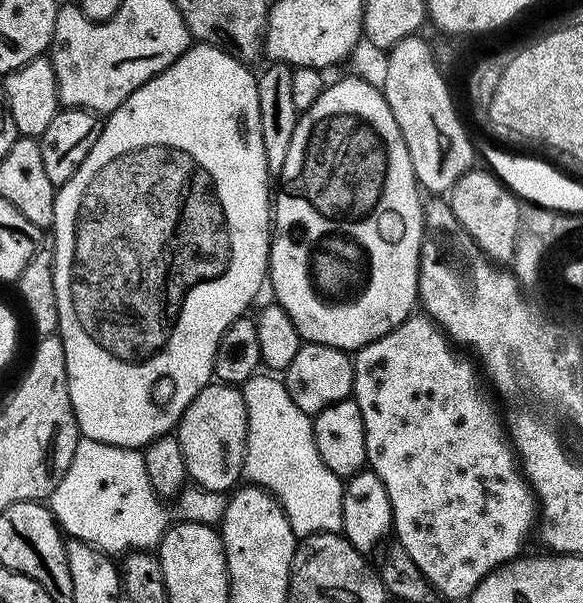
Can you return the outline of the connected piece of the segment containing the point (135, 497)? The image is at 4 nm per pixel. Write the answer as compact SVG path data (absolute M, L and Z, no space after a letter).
M83 437L77 443L77 451L73 451L73 463L69 463L61 483L57 483L49 498L51 514L55 516L60 530L68 538L89 543L94 549L100 549L108 555L154 550L169 528L163 505L164 502L155 496L149 483L149 475L145 471L140 450L117 447L88 437Z

